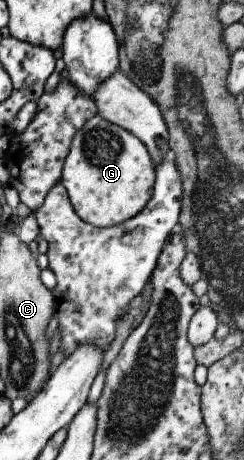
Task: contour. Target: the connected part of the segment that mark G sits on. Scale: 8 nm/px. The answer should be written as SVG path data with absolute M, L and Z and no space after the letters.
M98 112L73 133L67 156L62 164L59 184L65 189L70 207L86 223L94 227L112 227L135 216L149 200L154 170L144 146L131 133L103 120Z

